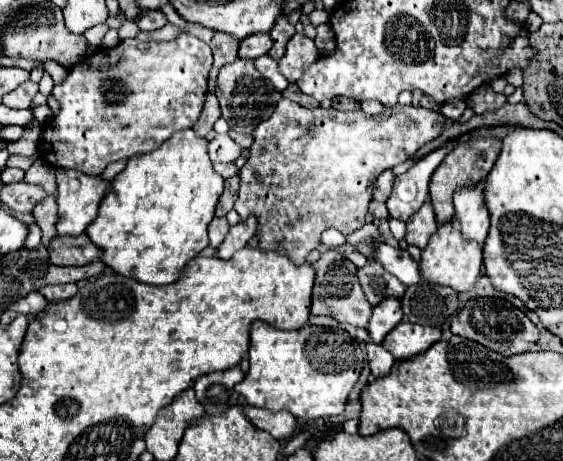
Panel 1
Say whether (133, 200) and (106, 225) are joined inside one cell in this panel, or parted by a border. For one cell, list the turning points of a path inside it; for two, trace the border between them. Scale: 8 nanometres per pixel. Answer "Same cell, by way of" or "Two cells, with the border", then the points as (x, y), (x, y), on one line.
Same cell, by way of (119, 217)

